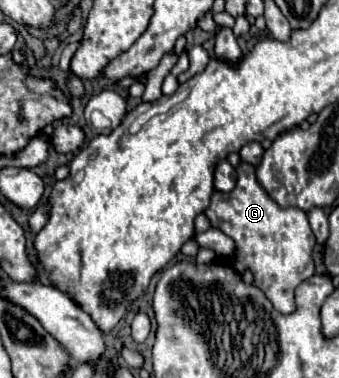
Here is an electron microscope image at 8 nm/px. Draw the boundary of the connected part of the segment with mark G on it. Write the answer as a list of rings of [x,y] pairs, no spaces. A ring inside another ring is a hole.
[[[248,162],[236,166],[236,186],[232,192],[214,192],[210,206],[204,210],[214,228],[222,230],[236,242],[232,266],[242,274],[246,268],[254,274],[254,284],[272,300],[274,308],[290,314],[294,304],[294,290],[300,282],[314,274],[312,248],[316,238],[310,230],[306,212],[300,208],[280,208],[256,180],[256,168]]]

